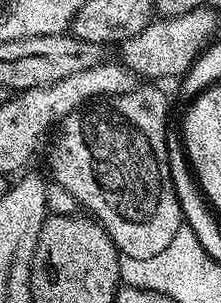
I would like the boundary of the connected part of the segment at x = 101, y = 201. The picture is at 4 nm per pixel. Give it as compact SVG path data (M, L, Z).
M136 86L129 94L105 96L98 100L92 100L91 103L85 104L77 110L73 110L73 114L69 114L64 120L60 120L54 129L53 135L50 137L50 140L52 139L51 149L47 152L47 164L51 167L50 179L54 183L63 186L76 199L78 207L90 213L97 223L105 229L120 253L129 258L153 258L153 254L161 254L161 250L165 250L165 246L169 246L169 242L173 242L177 230L184 227L185 224L183 211L181 210L179 199L173 186L171 167L169 166L169 154L167 153L169 147L169 141L167 141L167 96L159 89L162 87L147 87L151 88Z

